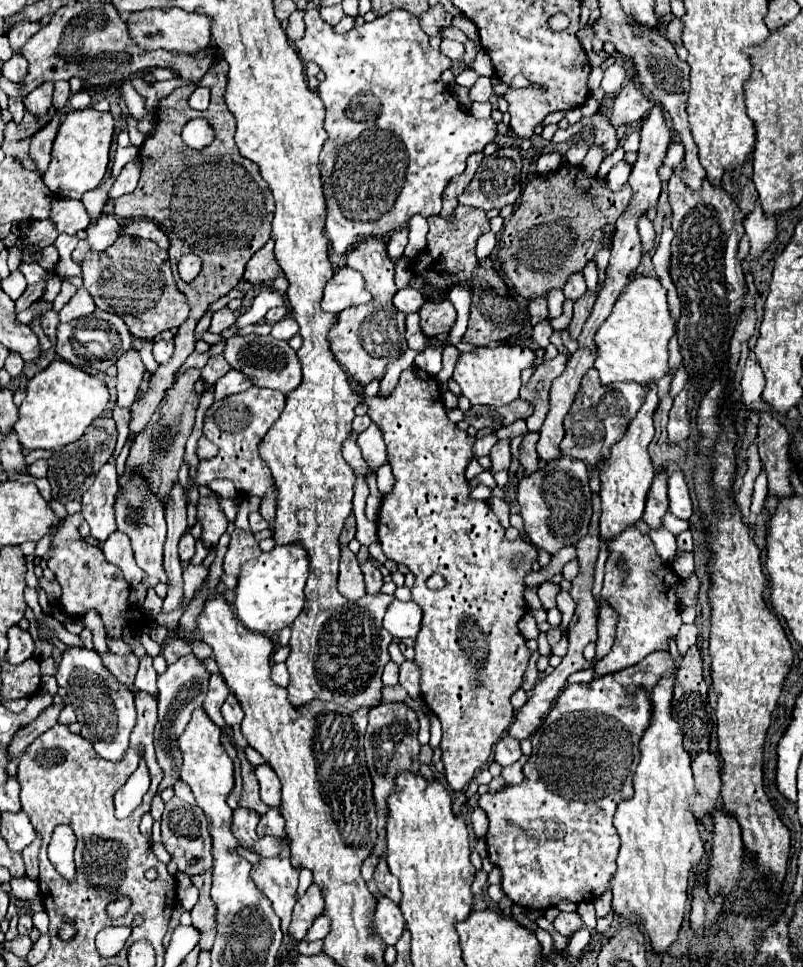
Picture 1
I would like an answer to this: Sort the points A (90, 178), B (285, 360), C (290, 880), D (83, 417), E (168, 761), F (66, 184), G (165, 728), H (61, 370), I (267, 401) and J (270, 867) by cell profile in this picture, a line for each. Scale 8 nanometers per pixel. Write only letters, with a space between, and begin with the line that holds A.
A F
B
C J
D H
E G
I

